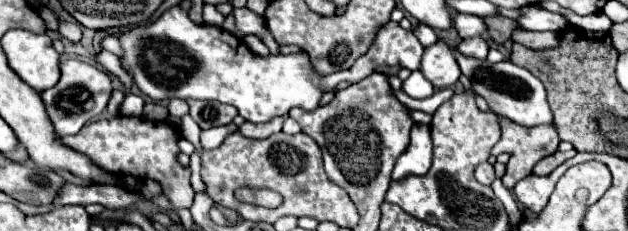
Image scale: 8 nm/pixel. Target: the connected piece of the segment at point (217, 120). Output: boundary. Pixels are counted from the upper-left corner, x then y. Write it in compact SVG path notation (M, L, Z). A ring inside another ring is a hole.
M188 100L190 106L190 116L196 120L196 124L206 130L214 126L224 126L238 116L234 106L230 104L220 104L220 102L202 102L202 100Z

